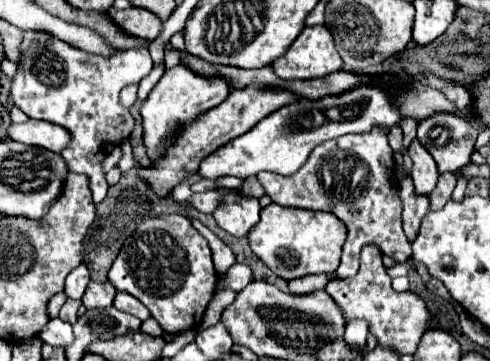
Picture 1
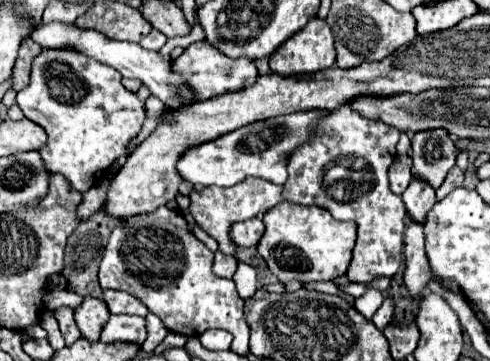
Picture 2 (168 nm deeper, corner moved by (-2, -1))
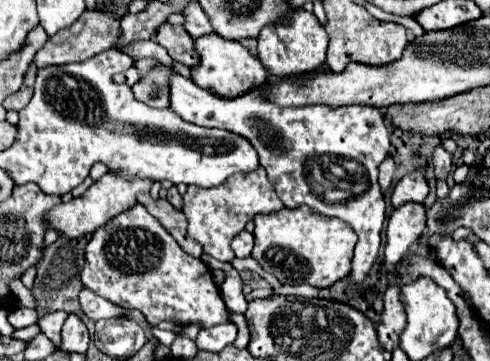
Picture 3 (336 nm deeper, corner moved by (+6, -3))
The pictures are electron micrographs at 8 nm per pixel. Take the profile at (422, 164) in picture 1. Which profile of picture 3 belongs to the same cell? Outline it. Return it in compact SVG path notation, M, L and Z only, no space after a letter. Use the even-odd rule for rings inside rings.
M422 203L400 205L392 211L386 229L386 247L384 247L384 265L388 273L394 271L394 265L402 261L408 249L420 239L426 229L426 207Z

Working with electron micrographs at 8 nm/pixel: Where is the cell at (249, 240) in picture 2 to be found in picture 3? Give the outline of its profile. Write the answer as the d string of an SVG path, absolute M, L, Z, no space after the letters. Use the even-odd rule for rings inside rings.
M240 231L232 241L232 249L234 249L236 257L248 257L252 247L254 247L254 235L248 231Z

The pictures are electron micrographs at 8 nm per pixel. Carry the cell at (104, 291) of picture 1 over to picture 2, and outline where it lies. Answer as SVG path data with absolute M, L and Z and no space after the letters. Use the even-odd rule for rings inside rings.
M92 297L84 299L74 311L76 325L82 333L82 337L88 341L100 339L100 331L102 331L104 323L108 321L108 317L110 317L110 313L108 313L108 307L104 307L104 301L92 299Z

